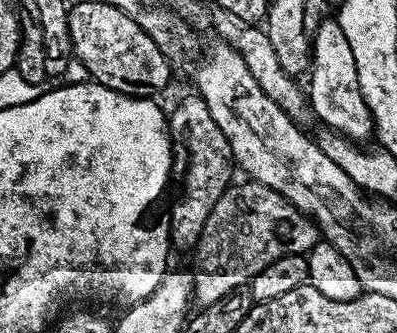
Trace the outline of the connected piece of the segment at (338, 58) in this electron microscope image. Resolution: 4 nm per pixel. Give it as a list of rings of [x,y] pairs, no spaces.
[[[333,17],[323,19],[310,43],[310,68],[308,71],[308,106],[323,127],[329,128],[351,140],[371,137],[374,119],[366,107],[356,76],[356,59],[352,57],[352,44],[344,36],[344,28]]]

